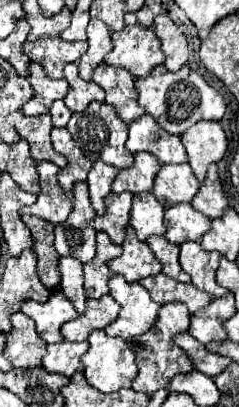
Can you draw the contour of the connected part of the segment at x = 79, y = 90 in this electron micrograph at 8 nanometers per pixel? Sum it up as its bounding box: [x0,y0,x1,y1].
[63,63,103,111]

